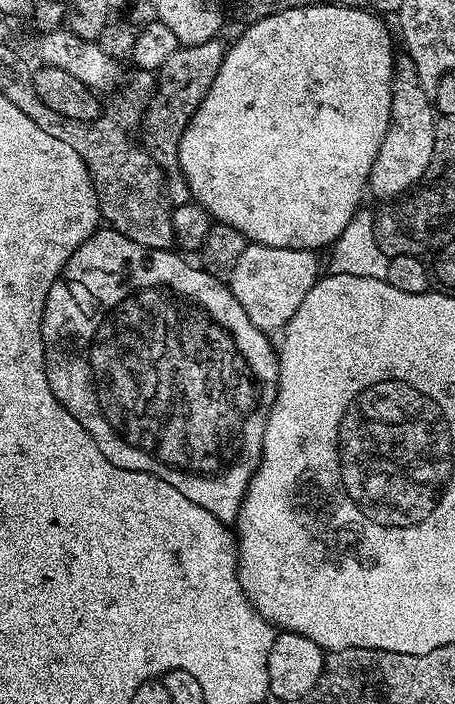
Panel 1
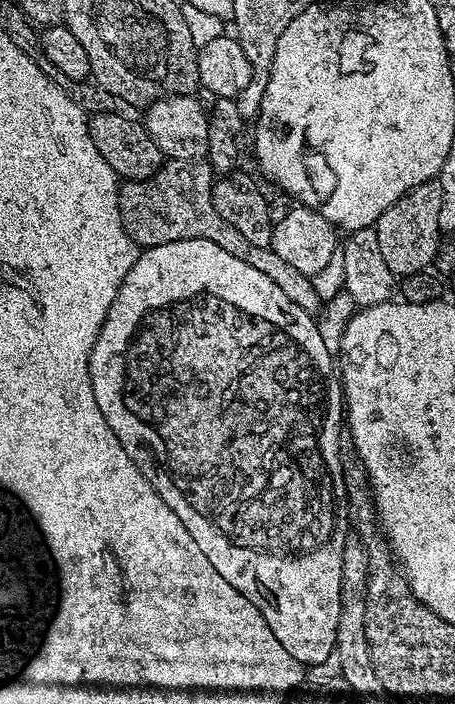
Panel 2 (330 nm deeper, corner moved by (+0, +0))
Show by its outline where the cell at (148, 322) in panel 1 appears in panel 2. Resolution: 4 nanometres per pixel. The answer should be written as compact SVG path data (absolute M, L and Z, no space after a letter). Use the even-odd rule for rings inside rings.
M190 238L186 241L167 242L165 245L158 245L153 248L145 247L141 251L140 256L134 262L134 266L130 266L130 274L126 274L122 286L118 286L118 294L106 314L106 322L102 322L102 330L90 350L90 358L88 359L88 373L90 374L90 386L94 390L94 402L98 402L98 410L102 410L102 418L106 418L110 430L114 430L122 450L126 450L126 454L130 454L130 458L136 463L141 474L150 482L150 486L154 486L154 490L162 498L162 502L166 502L166 506L170 506L170 510L174 510L174 514L178 514L182 526L186 526L186 530L190 530L190 538L194 538L198 550L202 550L202 554L206 554L210 566L214 566L214 570L218 570L218 574L222 574L222 578L226 582L230 582L230 586L234 586L234 590L238 590L238 594L250 598L250 602L254 602L254 606L258 606L258 610L262 614L262 618L266 618L266 626L270 626L274 638L278 638L278 642L282 642L283 648L299 664L305 666L324 664L327 660L331 661L333 659L335 632L338 630L340 591L342 590L343 546L350 531L350 501L348 487L344 485L344 461L342 451L340 452L340 432L342 436L342 421L346 416L344 397L333 353L332 356L328 353L328 344L324 341L323 335L325 336L325 333L314 319L314 316L307 313L306 310L302 310L301 306L296 306L294 302L290 302L286 295L278 290L278 286L267 278L266 274L254 270L254 267L247 262L234 258L234 256L230 255L230 252L222 250L221 246L213 242L201 238Z

